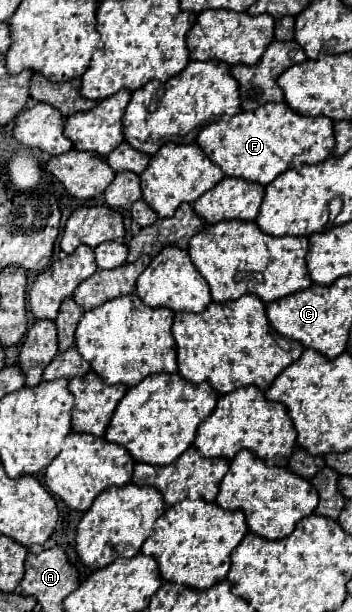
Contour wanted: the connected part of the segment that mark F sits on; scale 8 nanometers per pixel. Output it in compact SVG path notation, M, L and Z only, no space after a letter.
M266 103L254 111L244 111L234 117L222 117L204 127L196 139L202 151L228 177L238 177L268 185L286 169L302 163L320 163L334 151L334 121L326 115L306 117L296 113L288 103Z

